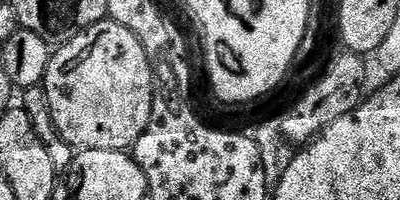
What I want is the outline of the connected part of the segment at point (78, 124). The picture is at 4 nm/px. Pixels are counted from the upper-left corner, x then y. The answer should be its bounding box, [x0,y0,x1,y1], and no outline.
[44,18,154,152]

